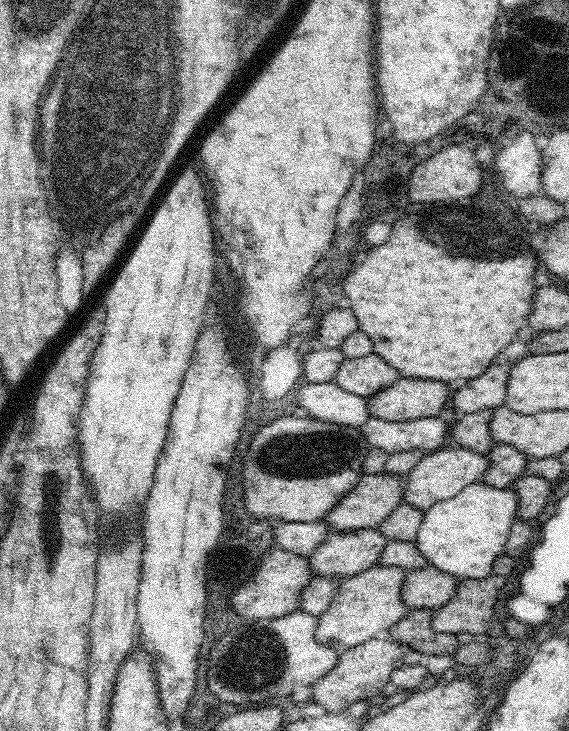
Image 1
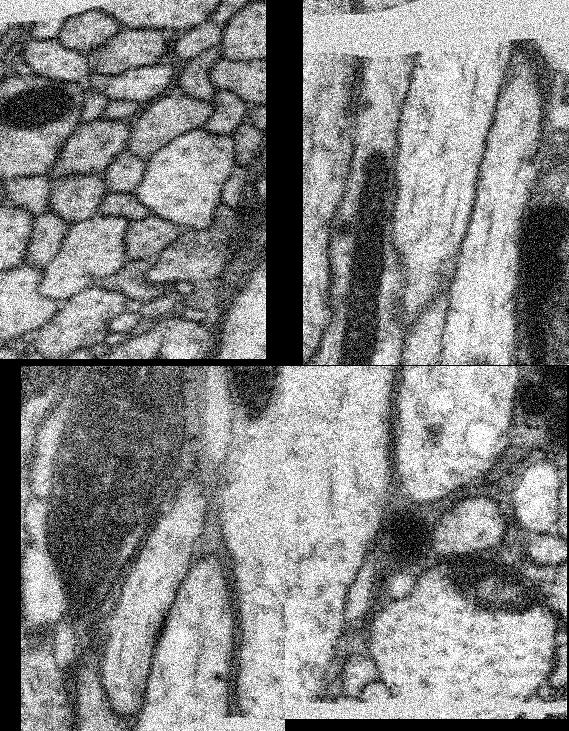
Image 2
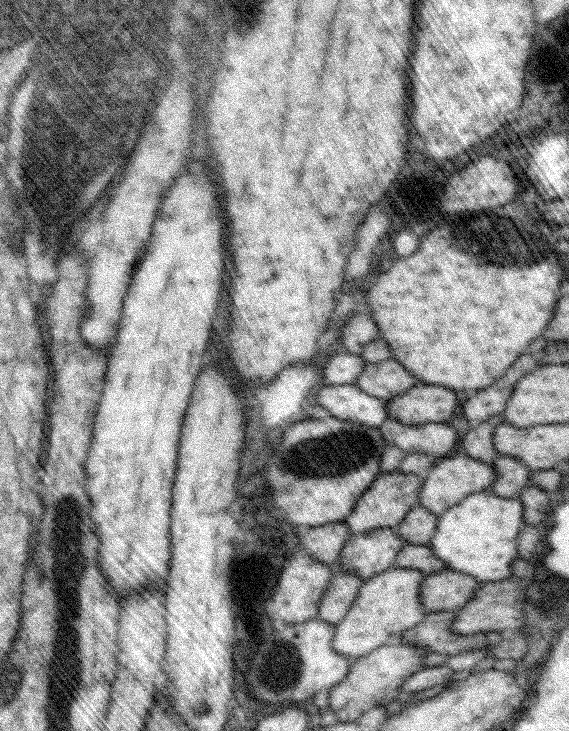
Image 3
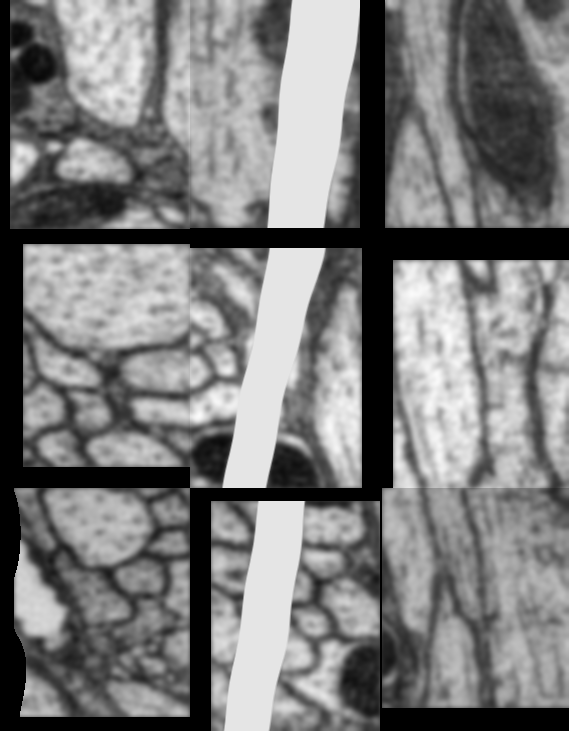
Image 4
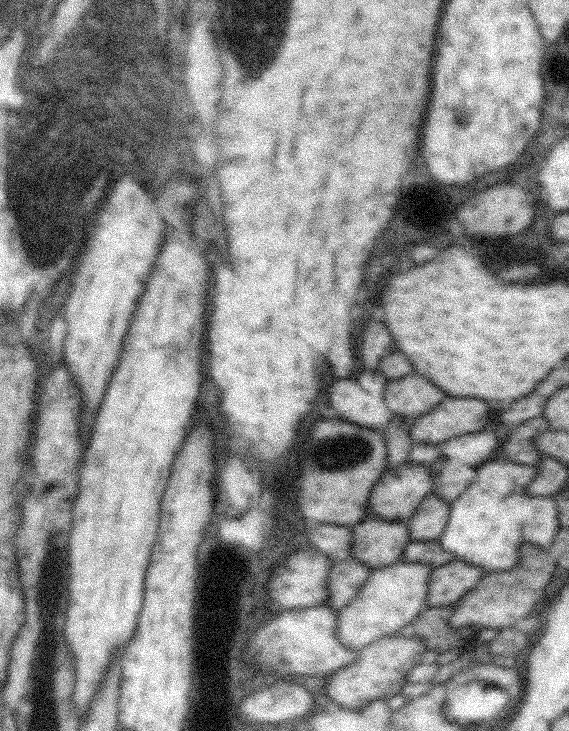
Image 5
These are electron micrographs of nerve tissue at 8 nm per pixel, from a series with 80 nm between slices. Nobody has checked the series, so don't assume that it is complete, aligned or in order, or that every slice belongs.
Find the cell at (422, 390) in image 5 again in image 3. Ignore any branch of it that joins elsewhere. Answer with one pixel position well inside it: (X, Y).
(384, 381)

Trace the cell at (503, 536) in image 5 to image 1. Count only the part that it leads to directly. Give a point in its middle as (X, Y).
(462, 537)

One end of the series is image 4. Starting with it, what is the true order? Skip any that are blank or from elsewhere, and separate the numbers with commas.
4, 1, 3, 2, 5

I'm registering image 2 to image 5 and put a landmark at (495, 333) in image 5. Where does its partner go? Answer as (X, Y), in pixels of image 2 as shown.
(477, 663)

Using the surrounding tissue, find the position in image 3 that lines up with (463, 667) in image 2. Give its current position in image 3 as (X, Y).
(469, 321)

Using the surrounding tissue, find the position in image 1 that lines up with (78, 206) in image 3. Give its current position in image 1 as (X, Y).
(103, 224)

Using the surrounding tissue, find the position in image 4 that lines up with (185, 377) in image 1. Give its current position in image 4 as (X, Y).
(397, 410)

